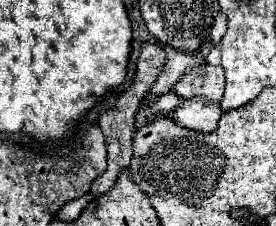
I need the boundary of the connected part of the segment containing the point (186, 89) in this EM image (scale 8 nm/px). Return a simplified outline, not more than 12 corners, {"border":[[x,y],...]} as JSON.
{"border":[[194,66],[174,92],[184,100],[206,96],[218,104],[224,92],[222,66]]}

